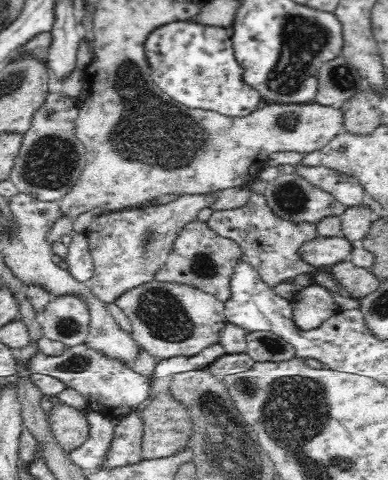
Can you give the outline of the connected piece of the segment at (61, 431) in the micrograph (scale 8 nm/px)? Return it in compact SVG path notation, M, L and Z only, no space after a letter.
M61 401L50 411L47 419L59 446L66 454L80 447L94 426L93 416Z

